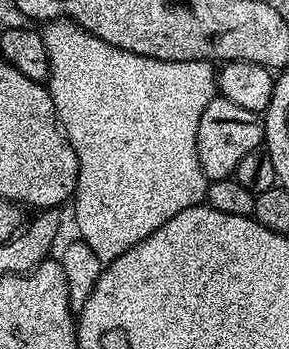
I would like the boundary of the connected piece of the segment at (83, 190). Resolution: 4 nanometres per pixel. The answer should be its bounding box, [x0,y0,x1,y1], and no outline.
[41,19,219,263]

